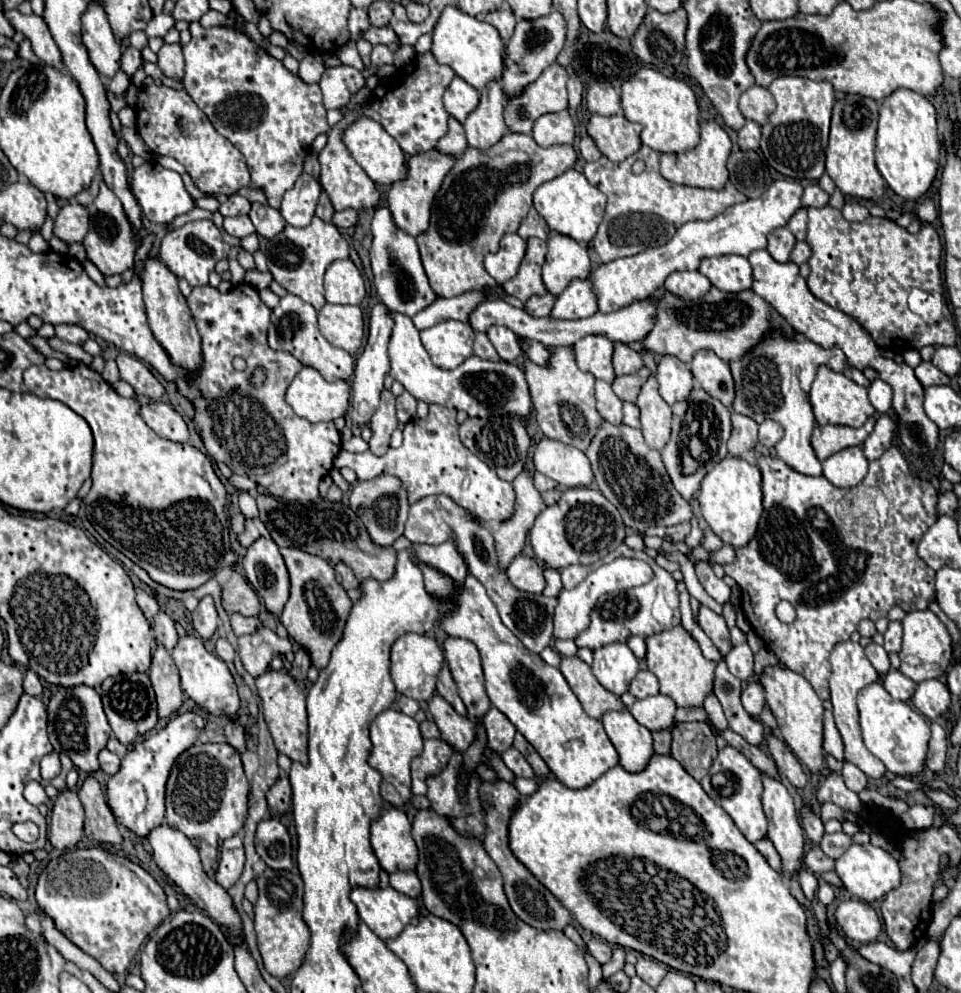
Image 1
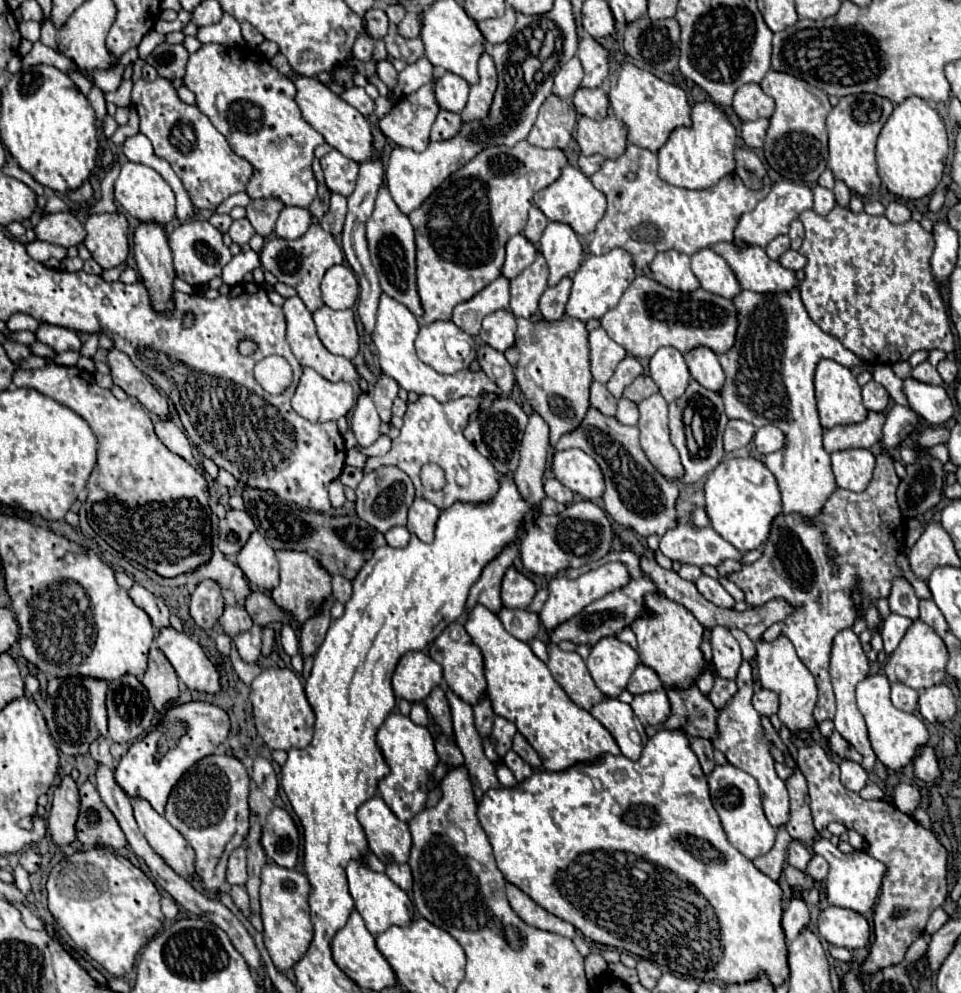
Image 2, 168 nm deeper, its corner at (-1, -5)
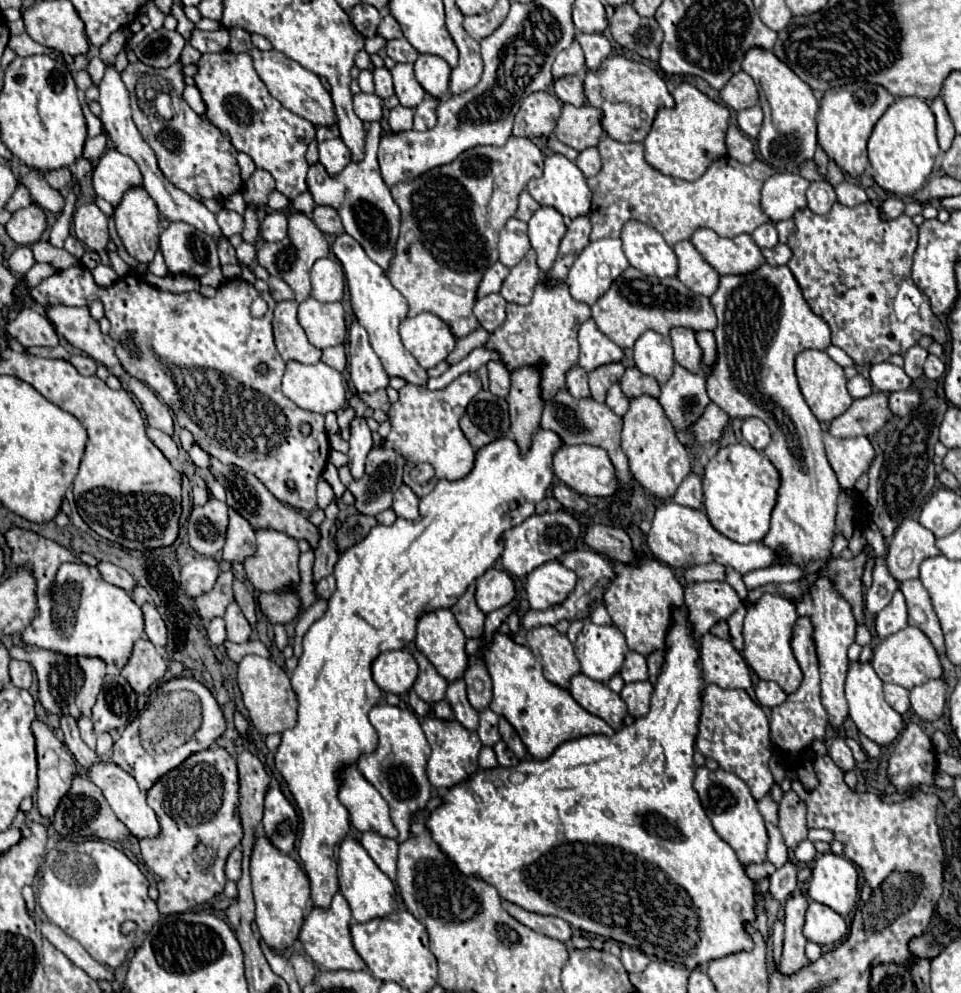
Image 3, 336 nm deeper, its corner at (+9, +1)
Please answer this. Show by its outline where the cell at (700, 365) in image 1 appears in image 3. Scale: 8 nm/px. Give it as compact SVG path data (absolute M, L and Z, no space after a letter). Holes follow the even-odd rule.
M673 328L671 342L675 350L675 362L693 374L701 374L705 370L703 350L695 340L695 334L687 328Z

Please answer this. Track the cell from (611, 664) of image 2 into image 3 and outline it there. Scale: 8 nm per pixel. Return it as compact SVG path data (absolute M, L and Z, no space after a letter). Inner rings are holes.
M587 620L575 640L581 672L603 684L621 670L627 652L625 636L615 626L597 626Z

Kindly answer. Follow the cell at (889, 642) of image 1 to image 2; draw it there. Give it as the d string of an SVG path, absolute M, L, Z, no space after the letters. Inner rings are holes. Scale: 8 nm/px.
M893 612L885 618L885 622L881 626L881 636L883 636L883 644L885 644L887 654L891 654L899 646L901 638L905 636L905 632L911 624L913 624L911 618L905 618L905 616L899 616Z

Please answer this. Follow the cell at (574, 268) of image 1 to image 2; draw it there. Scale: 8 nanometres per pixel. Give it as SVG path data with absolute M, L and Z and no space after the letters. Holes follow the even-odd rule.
M565 222L547 224L539 240L539 250L549 266L549 286L555 286L565 276L573 276L583 260L581 242Z

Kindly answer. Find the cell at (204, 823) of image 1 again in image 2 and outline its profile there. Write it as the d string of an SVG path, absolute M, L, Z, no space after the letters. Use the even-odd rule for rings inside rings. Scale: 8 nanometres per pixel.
M207 756L181 778L165 806L169 824L179 830L195 850L195 872L207 892L219 892L223 886L223 876L211 874L215 874L225 846L237 834L237 816L241 810L247 810L249 784L251 778L247 768L235 756Z

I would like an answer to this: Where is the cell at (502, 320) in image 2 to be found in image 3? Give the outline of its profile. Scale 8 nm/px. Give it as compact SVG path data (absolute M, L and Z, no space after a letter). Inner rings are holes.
M491 294L491 296L479 298L475 302L473 314L475 314L479 326L483 326L487 332L495 332L505 320L505 306L507 306L507 302L503 300L501 294Z

